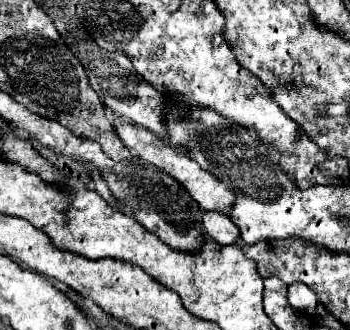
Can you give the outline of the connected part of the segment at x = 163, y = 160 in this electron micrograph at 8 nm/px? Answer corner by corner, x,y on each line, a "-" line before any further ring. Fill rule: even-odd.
116,118
116,132
118,132
120,140
128,146
130,152
136,152
140,158
144,158
146,162
154,164
156,168
162,168
166,174
170,174
174,180
178,180
178,182
186,188
186,192
198,202
200,210
204,210
204,212
214,210
214,212
222,212
222,214
228,216
228,212
230,212
232,206
234,206
236,192
230,190
228,186
224,186
214,174
202,170
196,160
192,160
192,158
186,156
186,154
176,152
172,146
168,146
162,138
154,136
150,130
138,128
138,126
134,126
134,124
126,124
126,122
122,122
120,118

